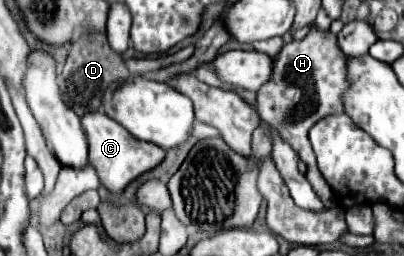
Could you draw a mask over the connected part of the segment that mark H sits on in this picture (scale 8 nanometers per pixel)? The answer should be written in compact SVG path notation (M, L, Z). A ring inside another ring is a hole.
M312 22L310 32L302 40L292 40L282 48L274 60L272 78L258 90L258 114L264 122L278 130L278 134L300 154L300 160L306 162L306 178L316 194L322 198L327 209L338 208L334 194L320 170L316 168L316 158L312 156L308 130L324 116L340 114L342 110L342 92L348 88L346 80L346 60L344 52L336 44L336 36L330 30L320 30Z

